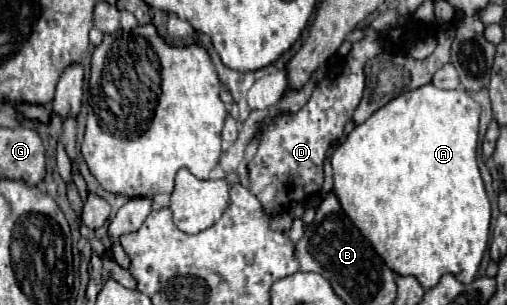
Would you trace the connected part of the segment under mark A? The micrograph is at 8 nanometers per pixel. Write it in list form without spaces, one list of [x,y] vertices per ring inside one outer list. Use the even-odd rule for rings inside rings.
[[[428,83],[380,107],[332,155],[334,193],[350,221],[394,273],[416,277],[424,289],[434,287],[444,273],[472,283],[488,247],[491,204],[476,161],[478,117],[480,105],[464,87],[446,91]]]

